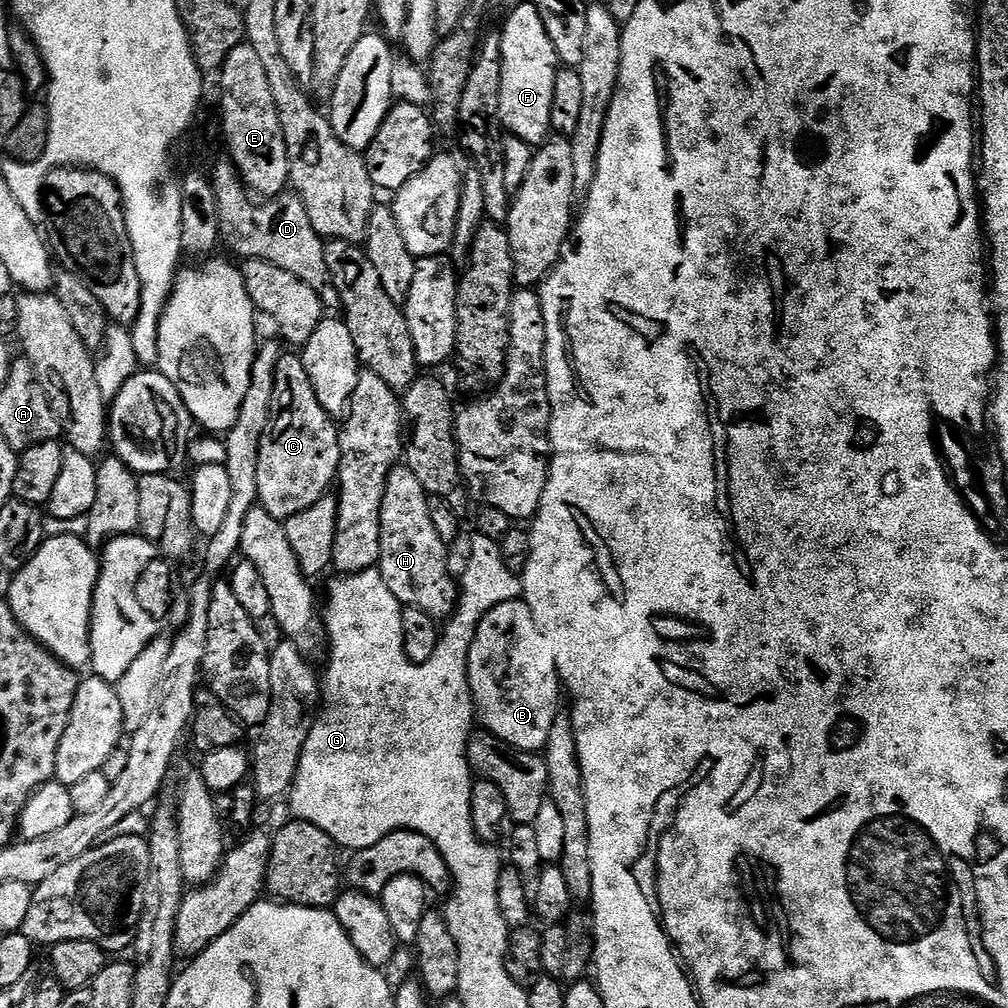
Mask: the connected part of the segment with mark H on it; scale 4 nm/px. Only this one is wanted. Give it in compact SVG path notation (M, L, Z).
M398 466L390 474L386 482L386 494L382 498L382 514L380 515L382 534L380 535L380 563L378 565L382 578L386 578L386 586L390 586L390 594L400 600L401 605L426 610L438 622L444 622L455 612L458 603L458 580L448 573L449 545L438 538L438 530L434 530L434 522L430 518L430 493L418 482L414 470L407 466Z

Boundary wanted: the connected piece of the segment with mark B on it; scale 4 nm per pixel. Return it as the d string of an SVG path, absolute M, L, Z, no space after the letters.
M523 599L502 602L498 606L494 606L494 610L490 610L490 614L486 614L486 618L482 618L482 622L478 626L478 634L474 634L474 642L468 645L468 681L472 687L472 703L475 711L478 713L479 723L481 720L481 722L484 723L481 725L483 725L487 731L493 732L500 740L504 740L515 748L521 748L524 752L540 752L545 748L548 744L548 739L552 733L552 727L554 726L557 715L561 711L560 692L562 696L562 681L560 675L556 673L554 650L550 646L546 634L538 626L538 622L534 618L530 606L525 604Z

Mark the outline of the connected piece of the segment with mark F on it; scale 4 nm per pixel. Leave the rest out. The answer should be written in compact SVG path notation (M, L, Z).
M535 3L520 4L508 16L500 32L502 38L502 106L500 117L505 129L527 144L539 146L549 139L552 127L552 103L558 61L554 42L542 26L542 14Z

